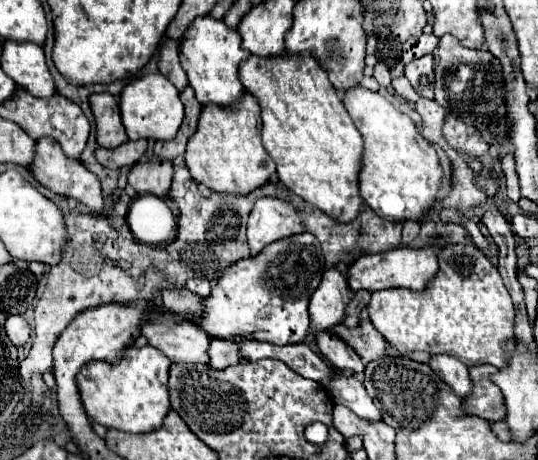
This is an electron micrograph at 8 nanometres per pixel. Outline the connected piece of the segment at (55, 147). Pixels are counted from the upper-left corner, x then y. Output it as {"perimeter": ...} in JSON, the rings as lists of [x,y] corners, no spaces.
{"perimeter":[[[42,137],[36,141],[36,157],[32,161],[32,175],[36,177],[36,181],[40,185],[44,185],[50,191],[64,195],[68,199],[76,199],[78,203],[86,205],[92,213],[98,215],[104,211],[104,197],[102,197],[102,189],[100,189],[100,179],[94,173],[90,173],[80,161],[74,161],[74,159],[68,159],[66,155],[62,155],[62,149],[56,139]]]}

